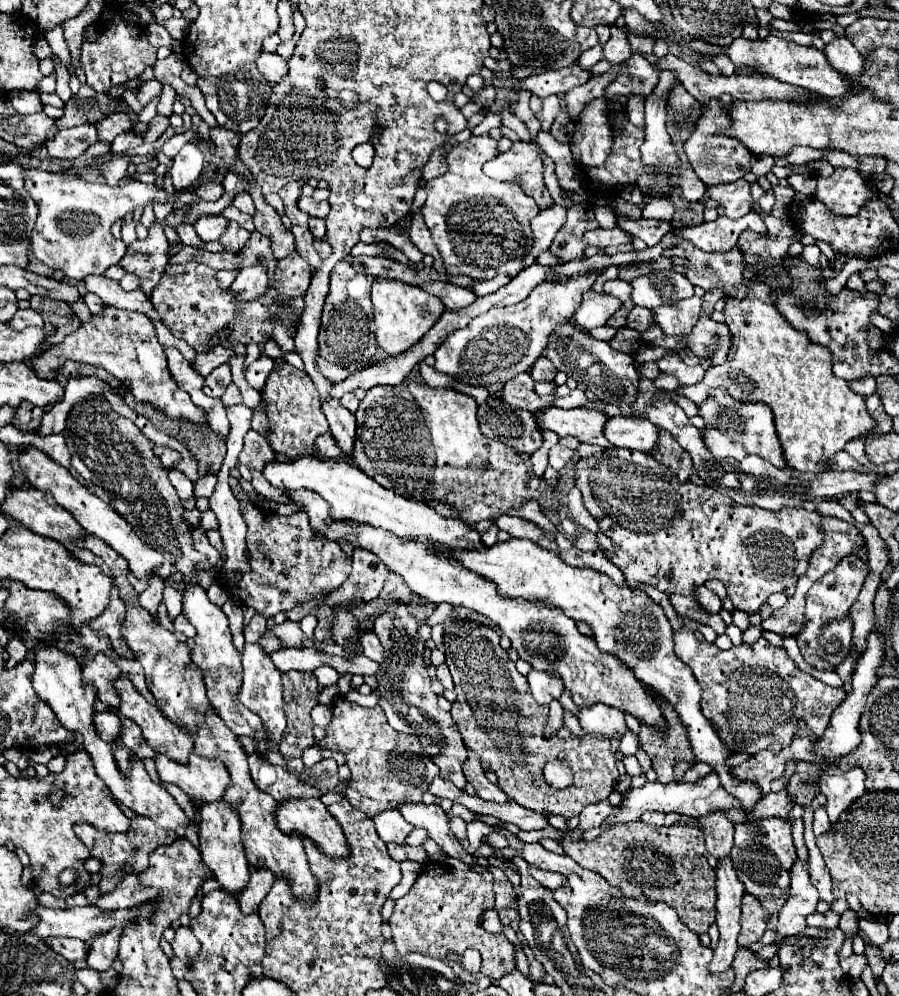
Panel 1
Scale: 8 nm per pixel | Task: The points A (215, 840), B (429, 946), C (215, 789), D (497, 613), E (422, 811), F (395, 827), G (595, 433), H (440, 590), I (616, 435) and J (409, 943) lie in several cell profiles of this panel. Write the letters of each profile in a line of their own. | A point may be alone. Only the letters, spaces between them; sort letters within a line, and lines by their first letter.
A
B J
C
D H
E
F
G
I

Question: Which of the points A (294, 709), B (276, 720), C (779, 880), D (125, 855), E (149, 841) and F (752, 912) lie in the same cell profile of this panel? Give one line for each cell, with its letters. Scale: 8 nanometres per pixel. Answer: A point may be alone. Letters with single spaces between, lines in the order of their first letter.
A
B
C
D E
F

